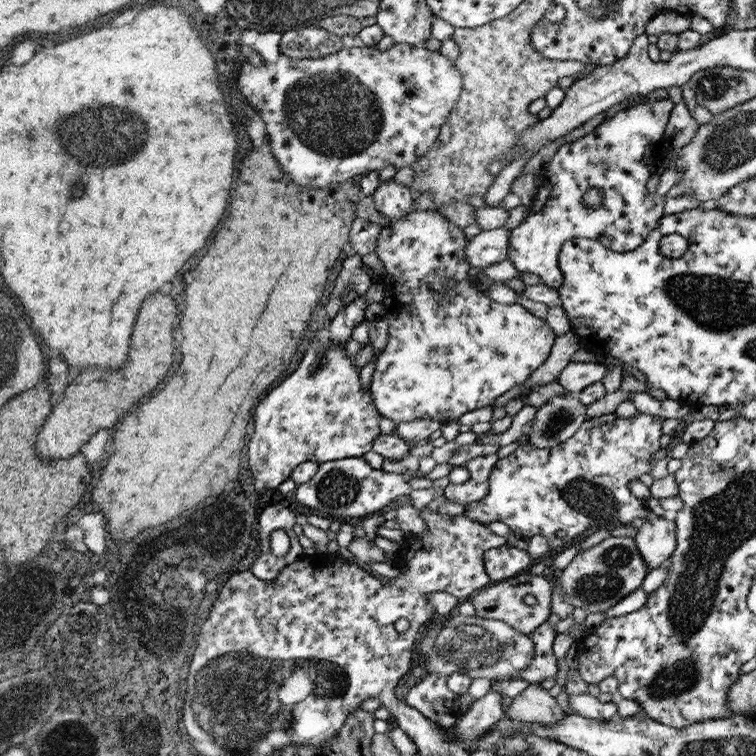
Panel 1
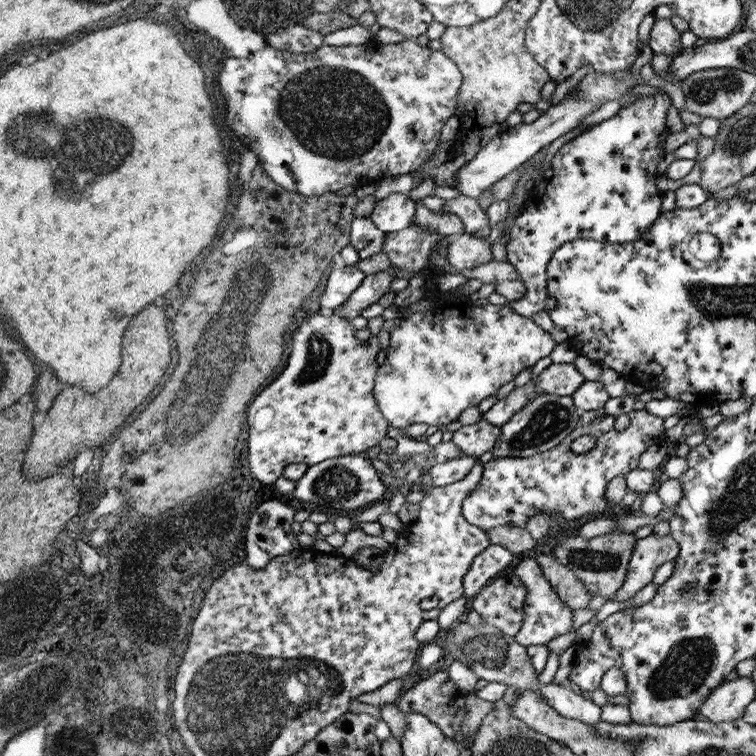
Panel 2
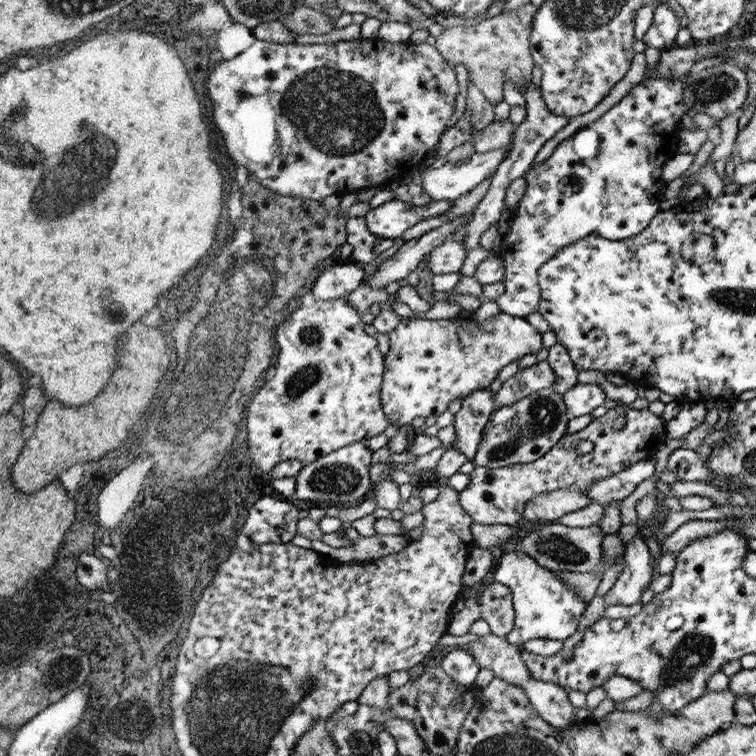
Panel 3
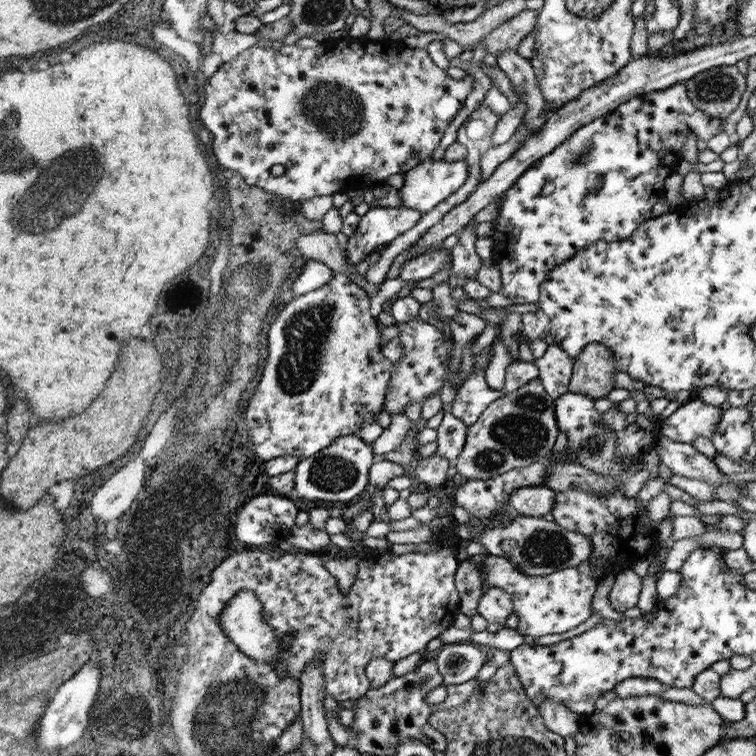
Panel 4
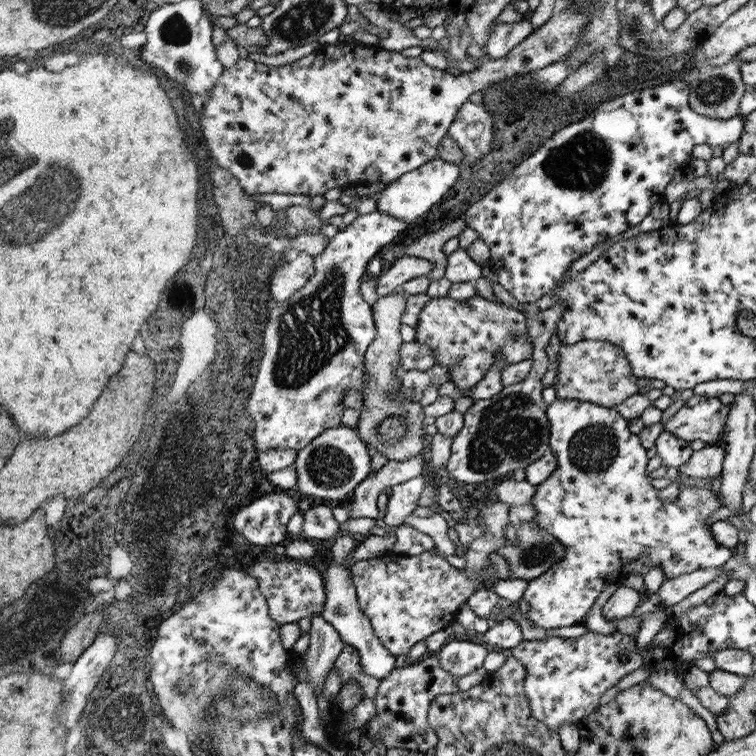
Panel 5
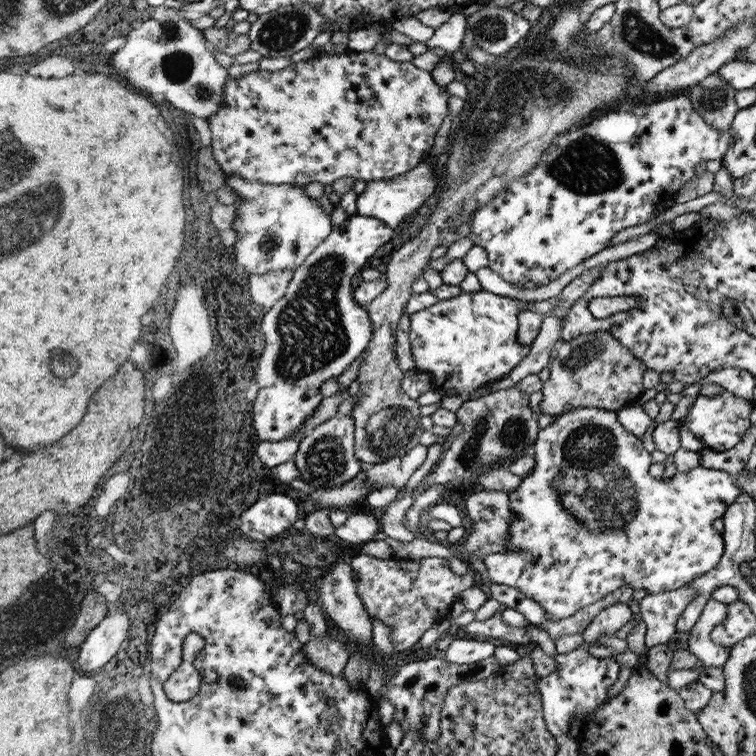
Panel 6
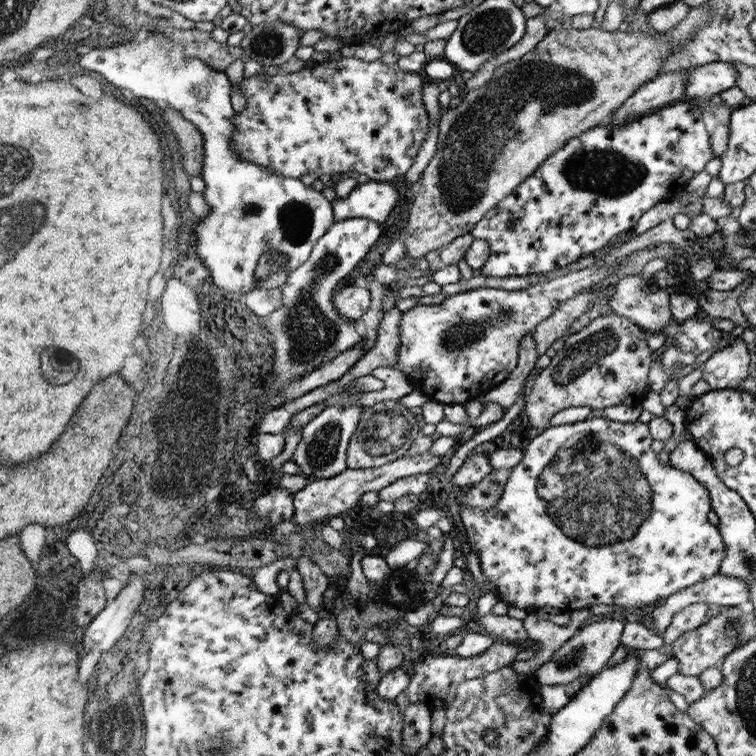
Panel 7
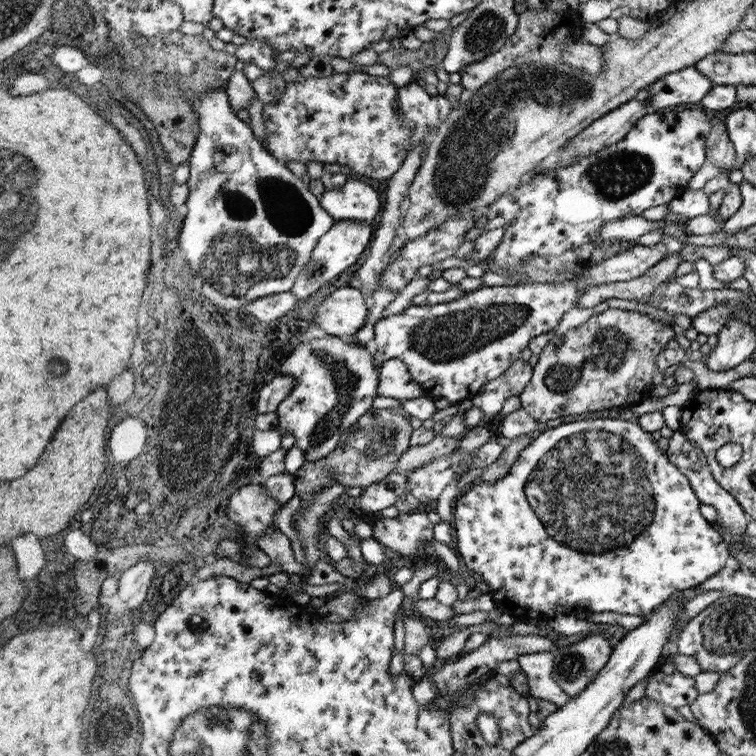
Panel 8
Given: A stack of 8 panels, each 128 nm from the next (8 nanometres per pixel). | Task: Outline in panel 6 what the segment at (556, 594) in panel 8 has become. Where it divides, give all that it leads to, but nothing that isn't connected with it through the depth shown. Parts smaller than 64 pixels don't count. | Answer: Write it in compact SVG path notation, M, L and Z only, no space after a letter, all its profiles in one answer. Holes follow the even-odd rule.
M576 408L553 417L555 417L555 421L540 430L538 438L534 442L534 452L532 454L536 459L534 470L526 478L522 478L522 484L518 484L508 494L508 501L510 501L510 532L508 532L509 546L506 549L510 552L506 554L491 553L483 560L486 566L486 574L488 574L492 584L514 586L524 596L531 598L534 602L539 602L540 606L544 608L544 612L548 614L548 621L558 622L558 620L570 618L580 608L591 605L604 598L610 591L614 592L614 590L624 585L630 585L634 587L634 590L645 588L647 594L668 592L690 584L690 581L710 571L720 562L724 554L725 545L722 534L714 529L712 522L716 518L722 518L726 508L742 494L742 489L734 483L735 480L731 474L723 470L701 466L690 470L690 472L677 472L670 480L664 480L664 478L656 479L650 476L648 472L652 464L652 458L651 453L644 448L642 437L628 432L618 421L616 411Z

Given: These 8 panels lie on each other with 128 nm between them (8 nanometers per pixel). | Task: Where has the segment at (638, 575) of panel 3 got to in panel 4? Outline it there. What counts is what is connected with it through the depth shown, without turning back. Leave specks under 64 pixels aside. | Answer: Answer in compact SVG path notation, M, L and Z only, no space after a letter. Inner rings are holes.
M631 569L618 573L609 593L612 608L622 613L628 610L628 608L634 608L638 603L638 596L640 596L640 590L642 589L642 580L643 578L640 578Z

